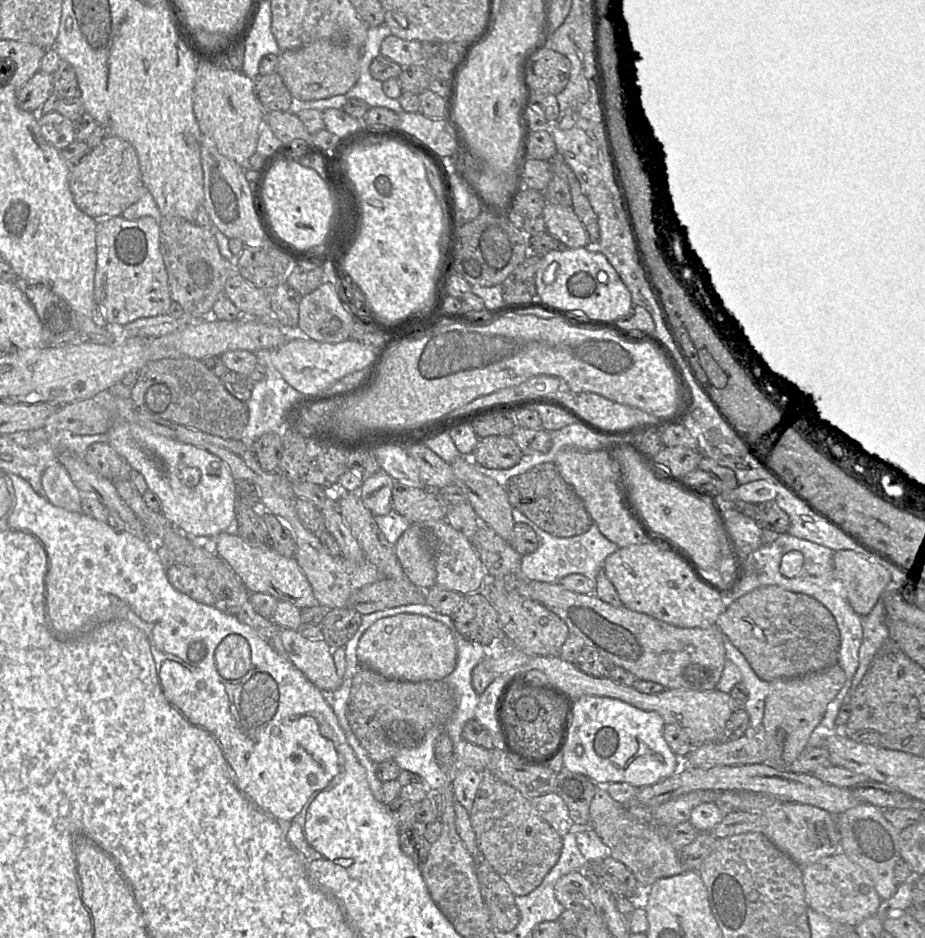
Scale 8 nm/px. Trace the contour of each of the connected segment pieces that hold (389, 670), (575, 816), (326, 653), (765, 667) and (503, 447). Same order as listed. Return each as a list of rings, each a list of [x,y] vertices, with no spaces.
[[[401,613],[375,621],[363,633],[357,646],[357,659],[361,666],[390,679],[436,681],[455,669],[457,646],[445,624],[428,616]]]
[[[563,767],[557,773],[554,791],[565,802],[570,818],[575,825],[589,823],[589,807],[597,785],[588,777]]]
[[[281,629],[280,636],[289,660],[317,688],[332,693],[341,686],[333,649],[323,639],[308,639],[291,629]]]
[[[769,585],[728,602],[715,626],[767,682],[818,672],[838,664],[840,638],[831,612],[816,599]]]
[[[488,436],[488,437],[479,439],[471,456],[465,456],[465,457],[470,457],[474,463],[478,463],[485,468],[509,469],[509,468],[516,466],[520,462],[522,456],[523,454],[521,450],[519,449],[517,444],[511,439],[510,436]]]

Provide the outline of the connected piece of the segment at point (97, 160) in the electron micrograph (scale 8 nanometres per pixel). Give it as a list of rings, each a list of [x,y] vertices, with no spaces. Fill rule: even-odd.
[[[117,136],[103,140],[101,144],[90,149],[79,163],[70,167],[69,186],[73,200],[81,211],[96,221],[121,216],[129,206],[136,203],[148,191],[142,180],[136,150],[128,141]]]

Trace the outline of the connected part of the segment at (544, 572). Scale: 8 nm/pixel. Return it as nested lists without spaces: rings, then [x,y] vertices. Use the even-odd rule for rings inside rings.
[[[512,508],[512,517],[514,523],[525,523],[530,526],[538,538],[538,548],[521,558],[520,576],[526,580],[559,583],[562,578],[577,573],[596,584],[597,575],[603,571],[605,559],[619,549],[617,544],[608,540],[600,532],[595,522],[583,534],[572,537],[555,537],[539,528],[515,508]]]

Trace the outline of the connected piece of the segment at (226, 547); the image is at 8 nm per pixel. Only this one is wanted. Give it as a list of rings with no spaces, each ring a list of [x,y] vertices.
[[[222,532],[212,538],[215,541],[215,553],[234,570],[250,593],[270,594],[299,609],[319,605],[295,557],[282,556],[267,545],[251,545],[237,534]]]

